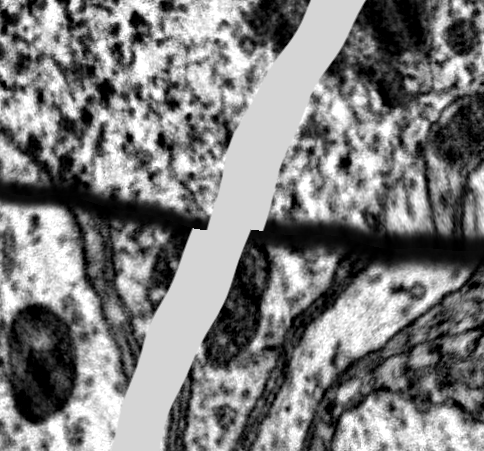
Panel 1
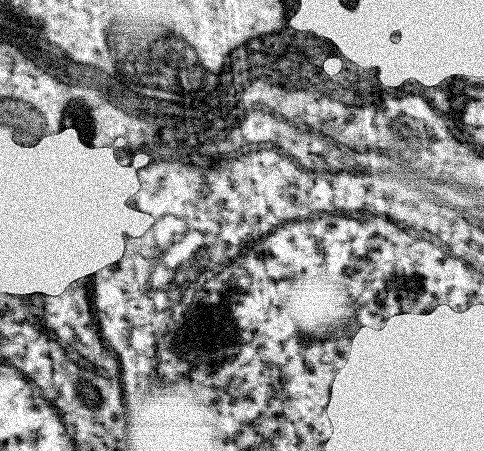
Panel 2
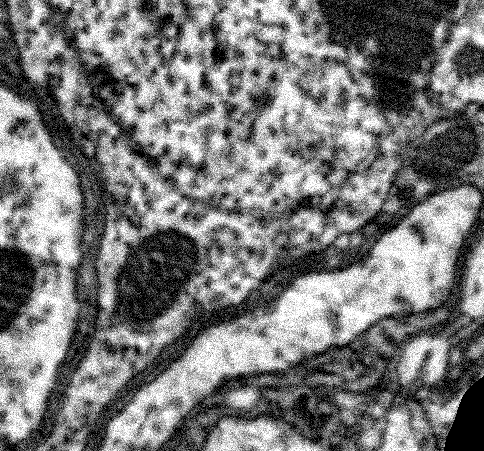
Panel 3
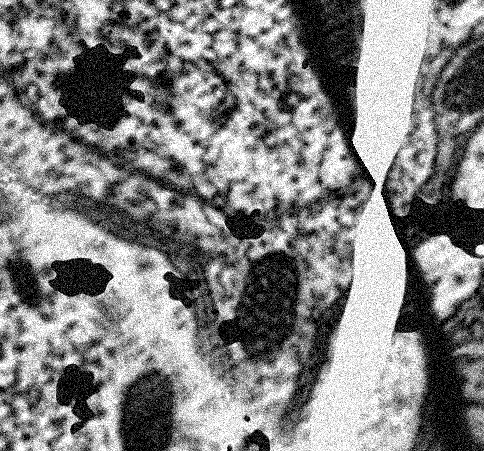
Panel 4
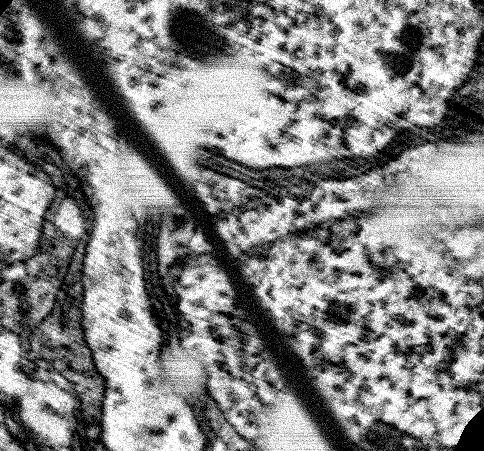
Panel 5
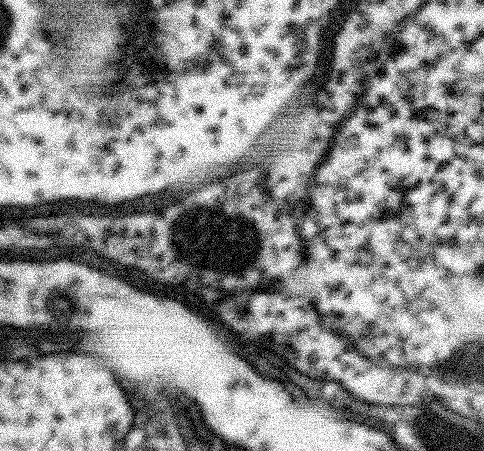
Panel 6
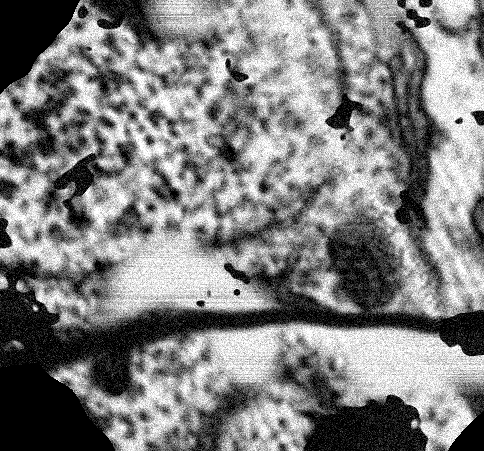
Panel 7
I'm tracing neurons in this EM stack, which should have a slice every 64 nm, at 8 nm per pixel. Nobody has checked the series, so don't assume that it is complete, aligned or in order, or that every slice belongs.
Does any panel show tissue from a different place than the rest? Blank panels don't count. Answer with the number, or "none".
2

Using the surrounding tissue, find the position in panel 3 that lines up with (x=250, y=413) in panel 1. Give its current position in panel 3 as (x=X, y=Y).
(x=134, y=376)

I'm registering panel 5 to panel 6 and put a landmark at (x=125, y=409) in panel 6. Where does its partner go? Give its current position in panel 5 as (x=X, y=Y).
(x=28, y=243)

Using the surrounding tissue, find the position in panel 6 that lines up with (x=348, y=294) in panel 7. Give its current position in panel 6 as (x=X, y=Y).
(x=204, y=213)

